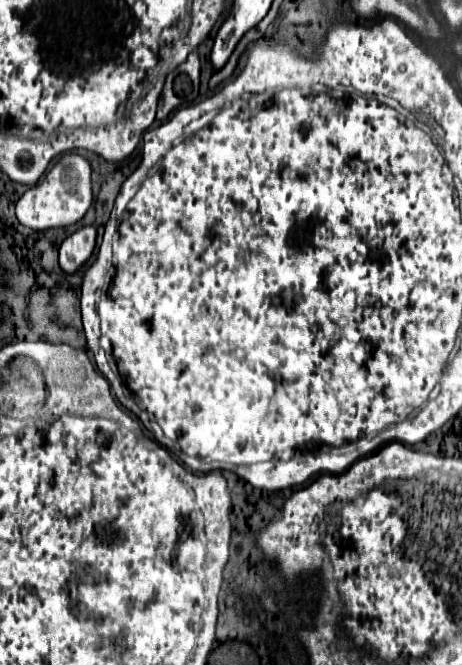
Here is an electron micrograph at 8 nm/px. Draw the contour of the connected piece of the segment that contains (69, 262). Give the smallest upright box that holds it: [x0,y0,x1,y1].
[60,225,96,273]

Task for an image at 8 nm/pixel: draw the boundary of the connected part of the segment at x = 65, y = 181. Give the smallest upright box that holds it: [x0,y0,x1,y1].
[16,153,92,231]

